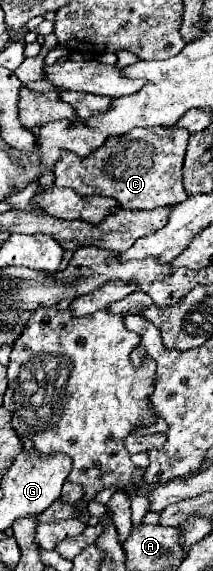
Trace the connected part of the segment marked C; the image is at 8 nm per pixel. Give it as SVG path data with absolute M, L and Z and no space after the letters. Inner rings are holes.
M138 128L122 136L122 140L108 140L94 156L90 156L90 160L78 160L66 152L54 168L54 184L58 188L72 188L80 196L110 196L120 208L128 210L174 206L188 196L182 186L188 136L190 134L182 128Z

